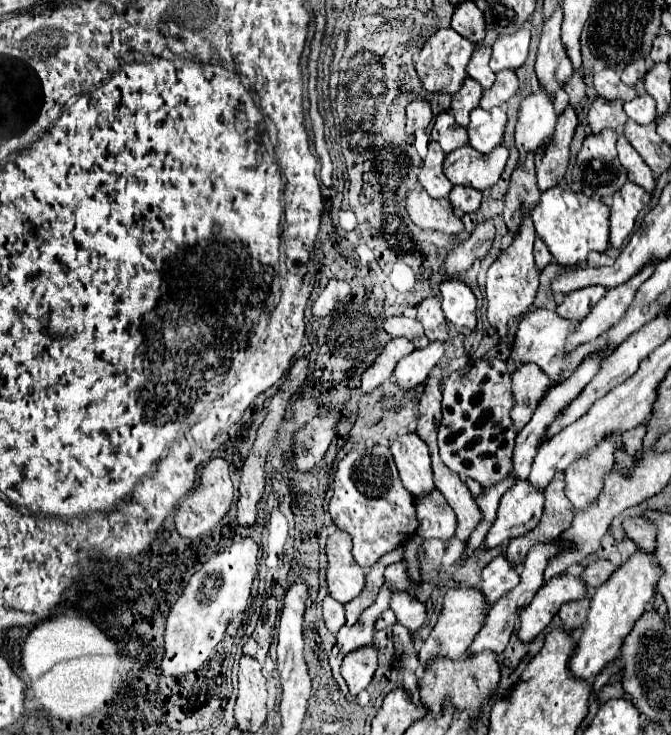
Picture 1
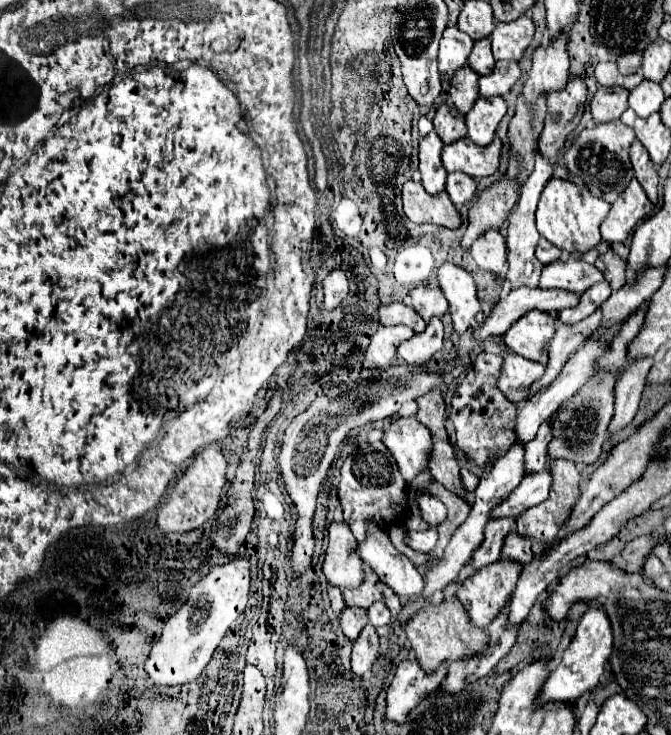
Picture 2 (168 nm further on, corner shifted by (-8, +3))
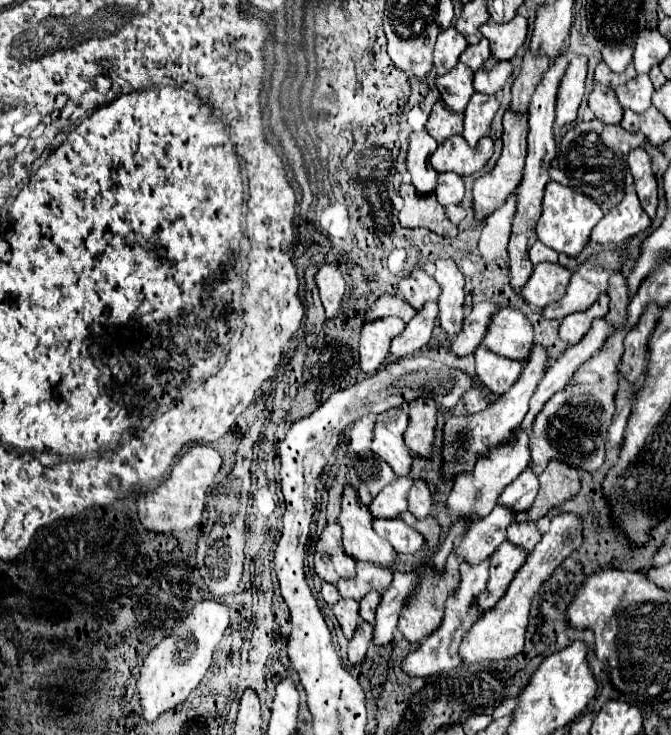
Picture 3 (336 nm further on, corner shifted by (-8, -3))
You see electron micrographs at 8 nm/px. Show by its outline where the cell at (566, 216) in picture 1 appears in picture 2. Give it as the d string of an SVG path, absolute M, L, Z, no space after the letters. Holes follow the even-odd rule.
M553 176L541 192L541 200L537 206L537 230L557 248L567 250L571 254L585 254L587 250L595 248L601 242L599 226L609 214L609 210L611 204L591 194L589 188Z

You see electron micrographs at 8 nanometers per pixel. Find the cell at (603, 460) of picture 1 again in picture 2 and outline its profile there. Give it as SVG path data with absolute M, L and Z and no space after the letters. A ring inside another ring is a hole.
M643 358L631 362L625 368L625 374L615 384L615 414L609 422L609 432L625 430L633 416L637 414L641 392L645 388L645 374L649 372L653 358Z

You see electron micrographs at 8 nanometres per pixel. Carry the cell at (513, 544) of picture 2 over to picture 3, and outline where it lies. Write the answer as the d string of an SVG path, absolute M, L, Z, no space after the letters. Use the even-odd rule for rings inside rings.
M513 520L513 524L509 524L509 528L507 528L507 538L513 544L531 552L535 548L535 544L541 540L541 534L539 534L537 524L533 520L527 520L527 522L515 522Z

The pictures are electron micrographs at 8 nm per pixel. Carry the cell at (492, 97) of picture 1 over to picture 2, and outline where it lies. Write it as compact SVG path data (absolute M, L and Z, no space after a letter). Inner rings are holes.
M497 62L495 70L489 76L479 78L481 96L483 98L507 96L519 78L521 78L521 70L517 62Z

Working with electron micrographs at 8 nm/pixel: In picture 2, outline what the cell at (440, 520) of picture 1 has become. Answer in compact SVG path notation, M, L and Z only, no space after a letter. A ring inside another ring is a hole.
M421 496L419 498L419 508L421 508L421 514L423 514L423 520L429 524L429 526L439 526L441 522L445 522L447 518L447 508L445 504L441 504L439 500L435 498L429 498L429 496Z

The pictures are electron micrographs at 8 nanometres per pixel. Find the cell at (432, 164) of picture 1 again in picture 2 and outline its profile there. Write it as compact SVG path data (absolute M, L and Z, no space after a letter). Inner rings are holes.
M429 132L429 136L421 140L419 172L423 178L423 186L425 190L429 190L429 194L439 194L445 190L447 172L443 170L441 164L441 150L443 150L443 142L437 136L437 132Z

